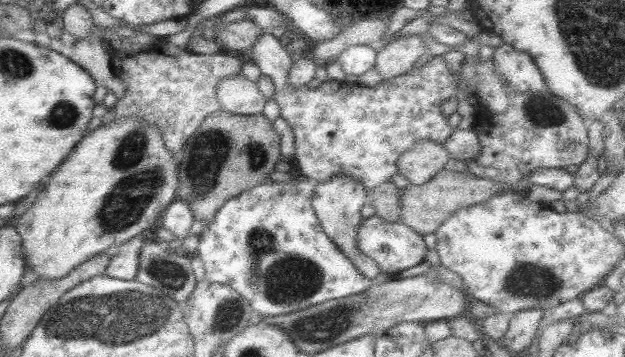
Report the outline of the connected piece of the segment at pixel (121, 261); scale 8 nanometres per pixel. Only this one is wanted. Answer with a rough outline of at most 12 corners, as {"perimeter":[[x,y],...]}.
{"perimeter":[[143,230],[117,246],[103,275],[133,280],[139,250],[153,238]]}

